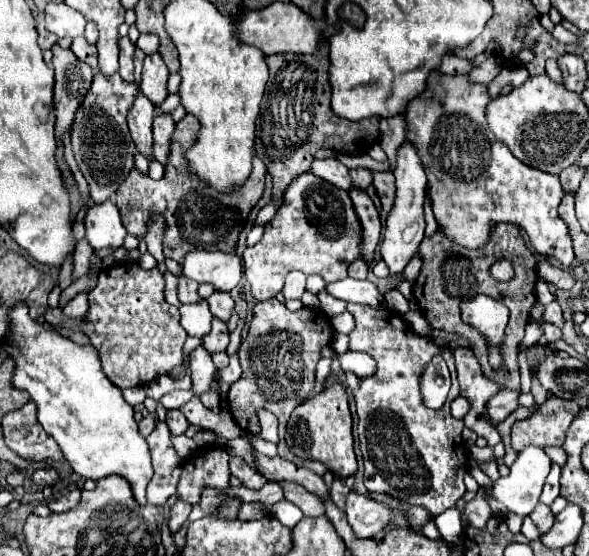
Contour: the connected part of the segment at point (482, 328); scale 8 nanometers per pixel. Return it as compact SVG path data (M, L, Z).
M479 294L473 300L461 304L461 316L467 324L471 324L473 328L485 334L489 350L491 350L489 362L493 368L497 368L501 364L499 344L503 340L503 330L509 320L507 306L485 294Z

